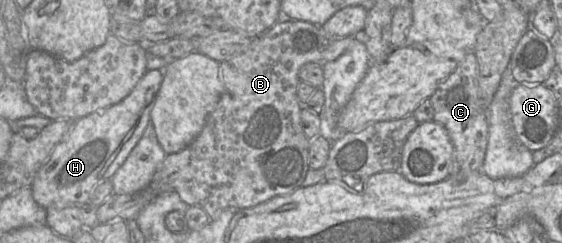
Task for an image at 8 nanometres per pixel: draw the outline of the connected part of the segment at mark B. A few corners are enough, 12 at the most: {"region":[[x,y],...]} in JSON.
{"region":[[281,18],[220,62],[200,134],[99,224],[175,192],[211,220],[301,187],[299,71],[354,36]]}

